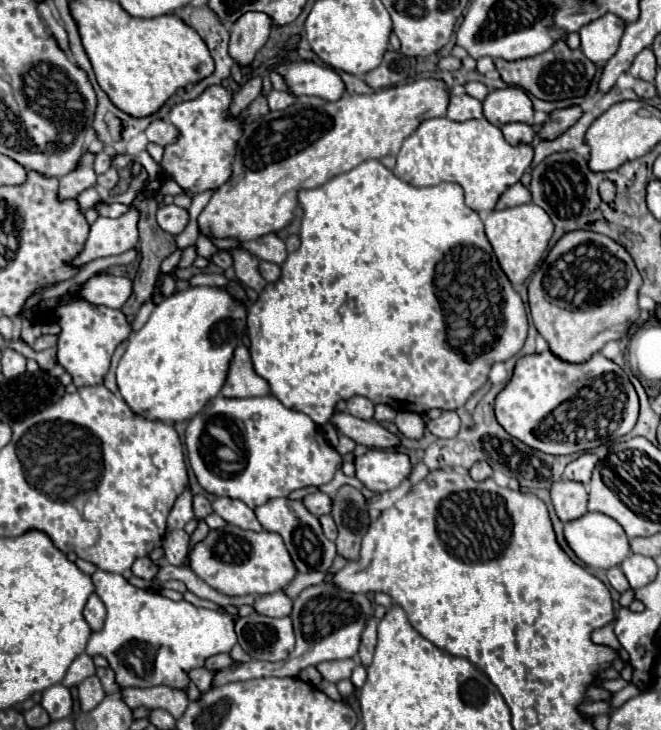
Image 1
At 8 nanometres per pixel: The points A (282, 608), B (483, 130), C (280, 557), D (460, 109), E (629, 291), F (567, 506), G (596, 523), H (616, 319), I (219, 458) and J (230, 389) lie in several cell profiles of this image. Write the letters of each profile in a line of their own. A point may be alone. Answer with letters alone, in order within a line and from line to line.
A
B
C
D
E H
F
G
I
J

